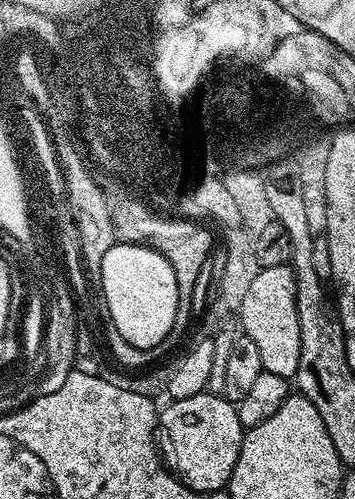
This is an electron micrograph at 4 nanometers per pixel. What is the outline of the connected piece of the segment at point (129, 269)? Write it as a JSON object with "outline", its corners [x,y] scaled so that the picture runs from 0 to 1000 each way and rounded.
{"outline":[[[327,485],[287,517],[276,563],[310,637],[366,693],[445,693],[479,669],[501,621],[501,571],[490,541],[456,507],[406,489]]]}

